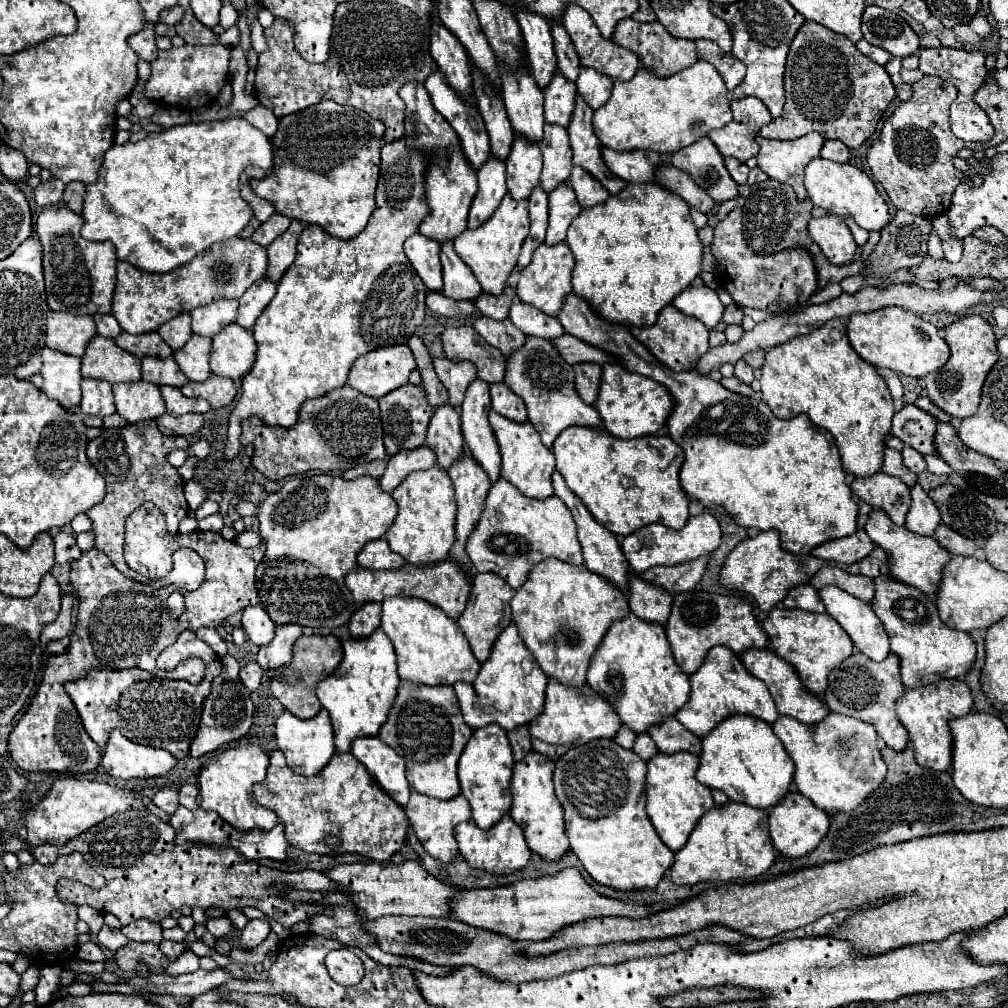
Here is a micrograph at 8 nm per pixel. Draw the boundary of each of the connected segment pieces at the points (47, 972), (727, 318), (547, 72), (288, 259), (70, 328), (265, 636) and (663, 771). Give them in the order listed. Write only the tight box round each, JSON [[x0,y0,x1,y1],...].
[[35,964,59,1007],[723,305,743,323],[513,5,557,89],[267,219,303,281],[45,311,97,357],[243,605,275,647],[647,751,715,851]]

